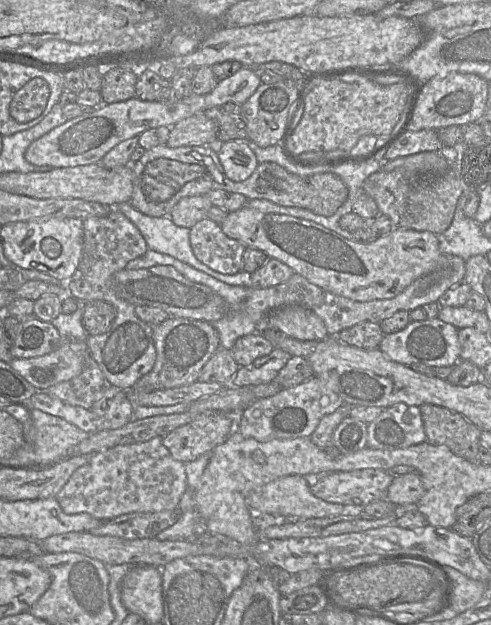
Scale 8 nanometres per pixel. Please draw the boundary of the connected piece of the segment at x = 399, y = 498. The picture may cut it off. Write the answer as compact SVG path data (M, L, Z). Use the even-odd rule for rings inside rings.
M408 473L394 477L386 500L396 507L415 507L425 493L425 486L419 473Z

